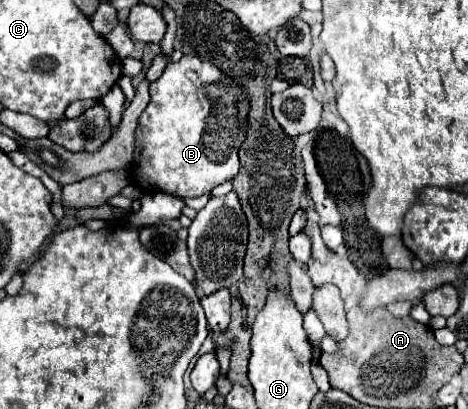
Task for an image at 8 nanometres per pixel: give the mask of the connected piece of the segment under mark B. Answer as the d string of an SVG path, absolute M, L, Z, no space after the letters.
M183 55L151 83L151 101L135 129L135 183L177 197L199 197L231 181L239 171L237 151L245 139L249 101L213 63Z

